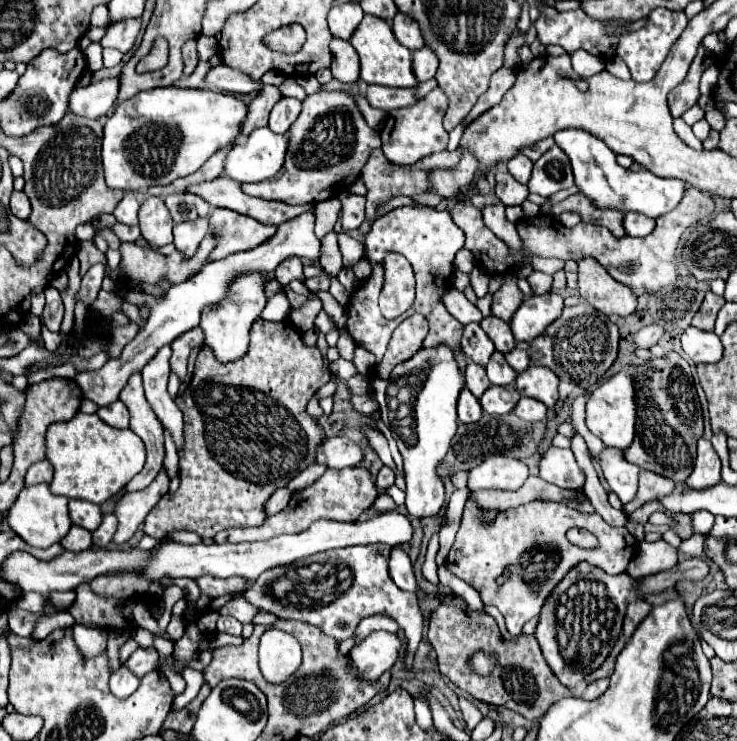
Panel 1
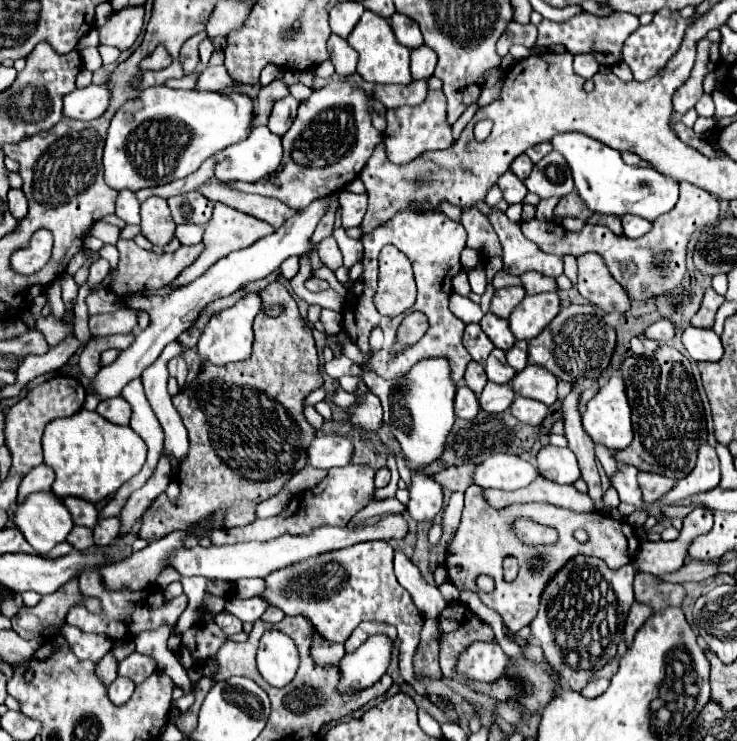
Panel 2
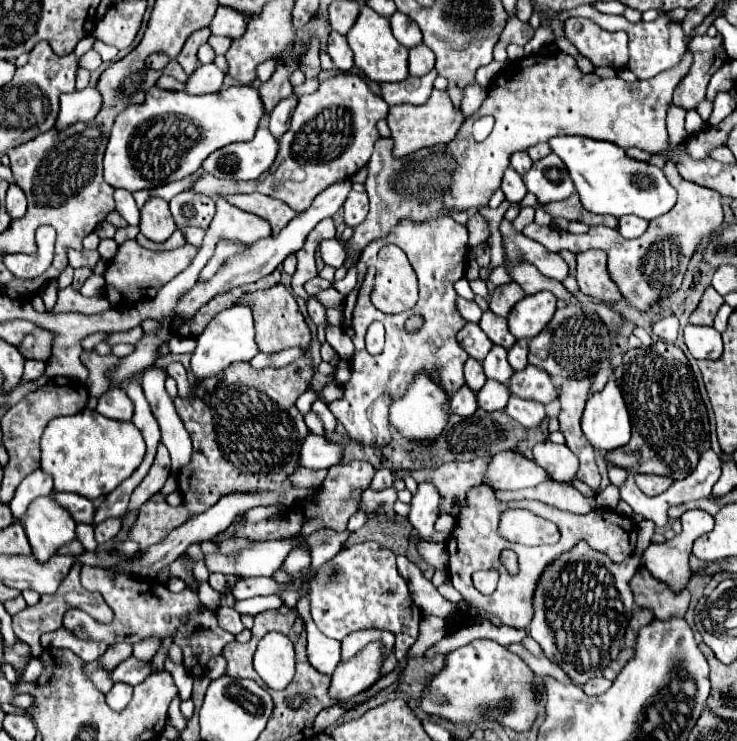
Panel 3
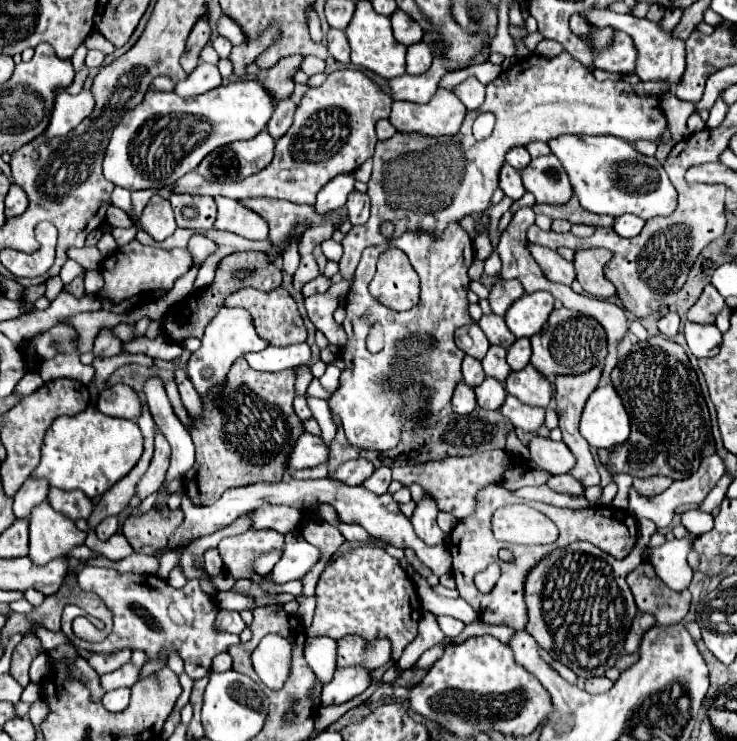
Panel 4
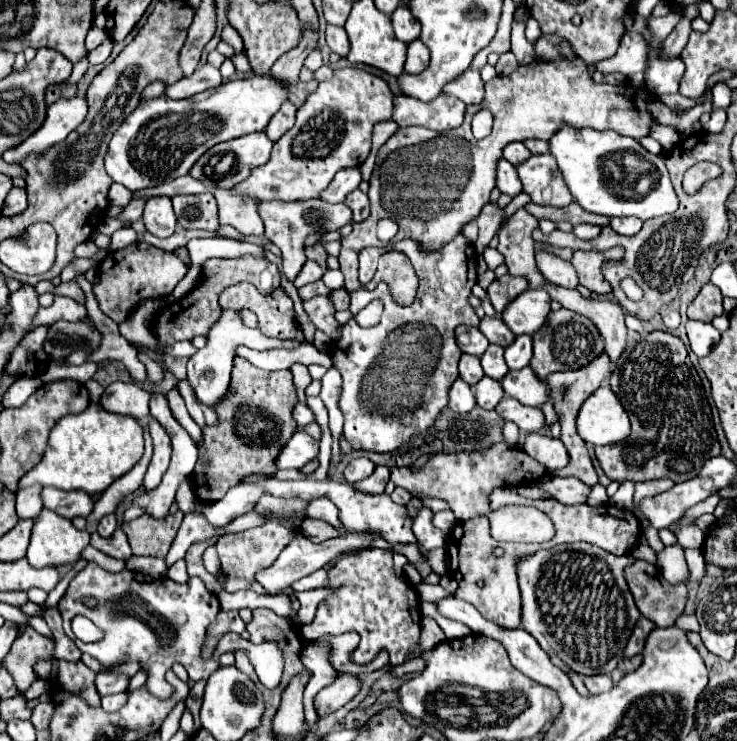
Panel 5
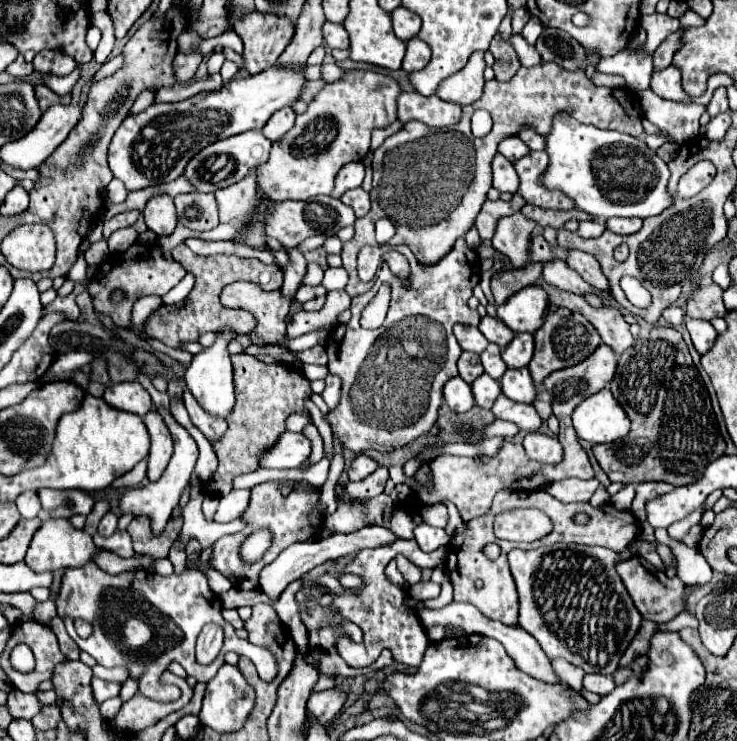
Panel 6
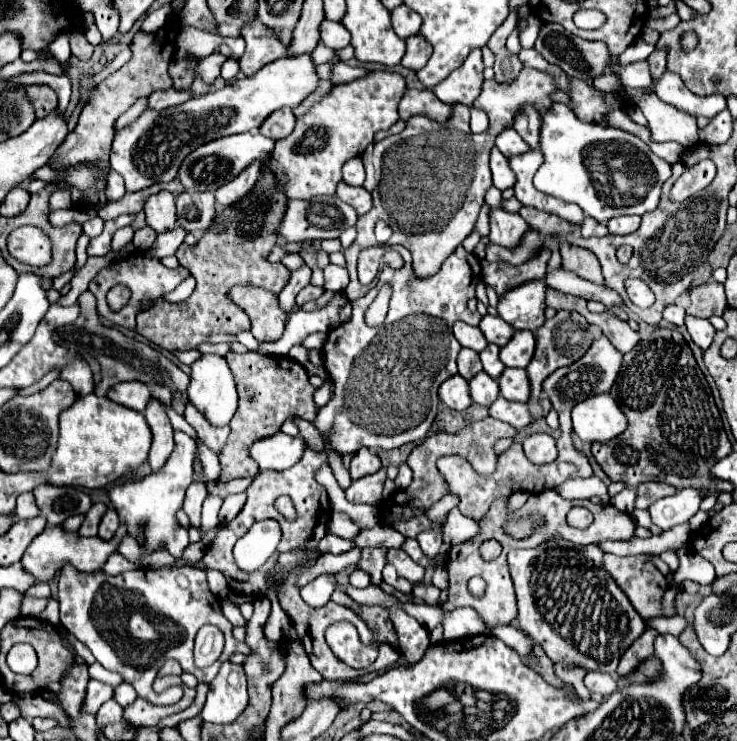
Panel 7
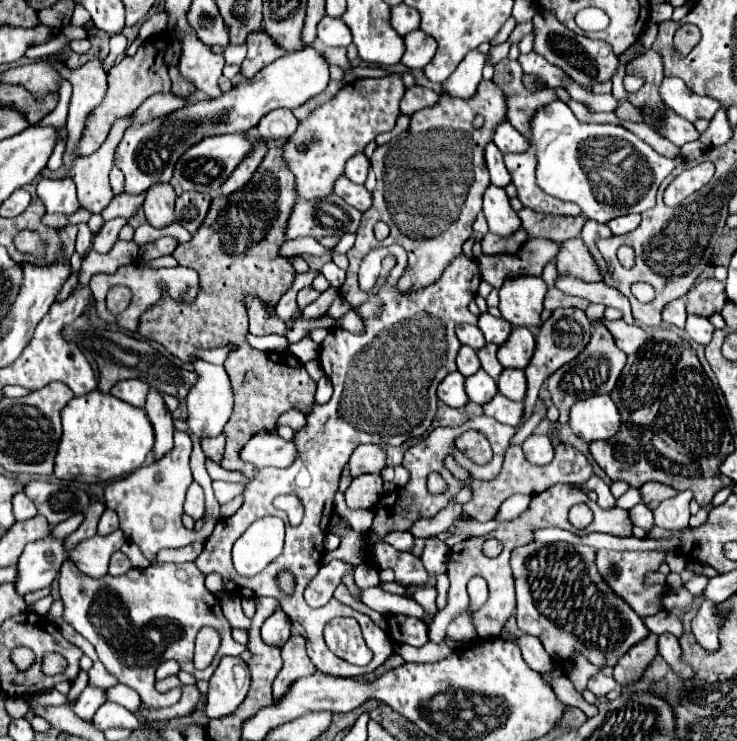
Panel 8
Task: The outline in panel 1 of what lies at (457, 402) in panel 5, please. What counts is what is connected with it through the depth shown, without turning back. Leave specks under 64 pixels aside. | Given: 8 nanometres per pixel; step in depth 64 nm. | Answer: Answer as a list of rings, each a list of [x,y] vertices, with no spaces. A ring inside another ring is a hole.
[[[464,388],[458,400],[458,418],[462,424],[476,424],[476,420],[480,420],[482,416],[482,406],[478,402],[478,398]]]

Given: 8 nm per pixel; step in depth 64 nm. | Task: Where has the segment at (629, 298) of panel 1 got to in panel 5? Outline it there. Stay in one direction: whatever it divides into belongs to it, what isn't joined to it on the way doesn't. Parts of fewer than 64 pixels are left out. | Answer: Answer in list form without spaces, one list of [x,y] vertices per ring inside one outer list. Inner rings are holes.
[[[620,246],[604,252],[596,252],[596,250],[584,252],[584,250],[578,250],[572,256],[572,266],[578,272],[580,284],[586,286],[592,294],[610,294],[612,286],[608,284],[608,280],[600,272],[602,262],[606,262],[606,260],[618,261],[623,256],[624,249]]]

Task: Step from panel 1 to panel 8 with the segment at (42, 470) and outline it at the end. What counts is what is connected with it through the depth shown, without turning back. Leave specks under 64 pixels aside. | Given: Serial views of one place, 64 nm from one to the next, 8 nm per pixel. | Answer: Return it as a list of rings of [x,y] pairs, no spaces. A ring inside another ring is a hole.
[[[16,494],[14,496],[14,516],[16,520],[28,520],[28,518],[34,518],[38,514],[36,506],[32,504],[32,500],[28,500],[26,494]]]

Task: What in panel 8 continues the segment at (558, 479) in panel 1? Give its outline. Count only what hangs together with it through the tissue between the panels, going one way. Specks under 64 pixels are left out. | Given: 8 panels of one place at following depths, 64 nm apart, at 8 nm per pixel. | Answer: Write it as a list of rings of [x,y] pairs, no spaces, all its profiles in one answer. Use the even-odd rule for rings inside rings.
[[[532,434],[524,440],[522,444],[522,450],[528,458],[528,462],[532,464],[548,464],[554,456],[554,446],[552,446],[552,440],[548,436],[540,436],[540,434]]]

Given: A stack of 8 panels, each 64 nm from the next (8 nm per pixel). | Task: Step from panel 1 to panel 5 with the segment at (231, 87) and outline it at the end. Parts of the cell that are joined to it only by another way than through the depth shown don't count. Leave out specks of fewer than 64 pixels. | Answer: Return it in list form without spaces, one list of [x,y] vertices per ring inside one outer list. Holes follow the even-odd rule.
[[[204,64],[200,66],[192,76],[188,78],[182,78],[180,82],[168,86],[166,94],[170,98],[190,98],[194,94],[200,94],[204,90],[210,90],[210,88],[216,88],[222,84],[222,76],[220,76],[220,70],[218,68],[212,68],[210,64]]]

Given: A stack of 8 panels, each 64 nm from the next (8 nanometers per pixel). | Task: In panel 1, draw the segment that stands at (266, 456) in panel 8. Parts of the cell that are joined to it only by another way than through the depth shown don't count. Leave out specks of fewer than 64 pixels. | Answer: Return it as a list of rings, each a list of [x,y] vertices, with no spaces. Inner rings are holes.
[[[328,438],[316,450],[316,462],[330,468],[348,468],[360,464],[364,458],[362,448],[350,438]]]

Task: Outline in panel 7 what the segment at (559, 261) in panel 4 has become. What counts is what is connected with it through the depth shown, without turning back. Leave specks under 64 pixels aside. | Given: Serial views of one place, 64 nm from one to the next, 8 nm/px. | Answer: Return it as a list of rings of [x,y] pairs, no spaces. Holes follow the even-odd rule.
[[[562,266],[556,268],[556,270],[552,270],[552,272],[546,272],[544,282],[546,282],[546,286],[556,288],[556,290],[560,290],[564,294],[580,296],[584,300],[604,302],[606,308],[622,304],[622,298],[614,290],[610,290],[608,286],[598,286],[598,284],[592,284],[588,280],[582,280],[580,276],[576,276],[574,272],[564,270]]]

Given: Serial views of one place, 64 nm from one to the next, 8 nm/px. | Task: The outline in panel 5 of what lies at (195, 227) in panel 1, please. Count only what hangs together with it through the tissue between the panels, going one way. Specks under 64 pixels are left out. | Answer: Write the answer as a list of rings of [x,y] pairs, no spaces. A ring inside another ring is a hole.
[[[198,238],[188,242],[188,254],[192,260],[190,270],[200,272],[200,266],[208,258],[238,258],[238,256],[262,256],[264,250],[262,246],[250,244],[250,242],[240,242],[240,240],[228,240],[228,238]]]

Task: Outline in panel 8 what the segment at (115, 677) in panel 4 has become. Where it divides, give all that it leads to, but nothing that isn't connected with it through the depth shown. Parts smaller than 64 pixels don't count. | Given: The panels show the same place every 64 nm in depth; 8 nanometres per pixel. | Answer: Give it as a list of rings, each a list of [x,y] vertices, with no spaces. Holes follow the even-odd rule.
[[[86,686],[86,690],[80,694],[80,698],[72,704],[74,714],[78,714],[82,720],[92,720],[94,712],[106,702],[106,690],[96,686]]]

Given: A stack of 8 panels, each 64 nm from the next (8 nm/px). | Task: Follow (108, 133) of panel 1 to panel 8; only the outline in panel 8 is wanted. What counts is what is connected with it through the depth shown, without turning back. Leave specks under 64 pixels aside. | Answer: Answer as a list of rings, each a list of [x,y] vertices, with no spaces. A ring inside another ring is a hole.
[[[310,46],[274,60],[254,78],[236,84],[230,92],[224,92],[218,98],[202,98],[148,124],[132,124],[126,128],[114,154],[114,166],[118,166],[126,178],[126,192],[140,194],[158,182],[170,182],[176,160],[180,160],[188,146],[198,144],[208,136],[248,132],[256,128],[260,118],[272,110],[294,110],[302,106],[306,100],[320,94],[328,80],[328,62]]]

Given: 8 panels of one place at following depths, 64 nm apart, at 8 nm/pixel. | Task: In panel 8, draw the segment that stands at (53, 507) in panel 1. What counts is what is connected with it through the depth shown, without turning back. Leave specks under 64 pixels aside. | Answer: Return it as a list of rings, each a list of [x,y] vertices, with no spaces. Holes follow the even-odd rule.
[[[116,530],[110,536],[92,536],[88,540],[82,540],[72,550],[68,550],[68,558],[78,566],[80,572],[100,578],[108,572],[108,560],[114,552],[121,549],[126,542],[124,532]],[[50,534],[44,540],[36,540],[32,544],[28,544],[18,560],[18,582],[16,582],[16,590],[20,596],[24,596],[26,592],[46,588],[52,584],[52,580],[57,578],[60,570],[60,538],[52,538]]]

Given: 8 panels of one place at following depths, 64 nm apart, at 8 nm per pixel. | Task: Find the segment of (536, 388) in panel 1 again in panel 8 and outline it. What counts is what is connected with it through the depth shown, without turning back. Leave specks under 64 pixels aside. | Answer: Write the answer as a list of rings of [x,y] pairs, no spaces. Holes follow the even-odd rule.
[[[516,368],[502,370],[502,374],[498,378],[498,390],[500,390],[500,394],[504,394],[510,400],[524,400],[524,396],[526,396],[524,370],[516,370]]]

